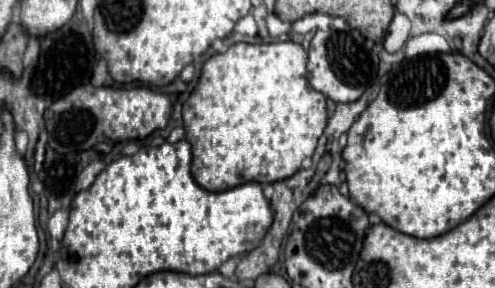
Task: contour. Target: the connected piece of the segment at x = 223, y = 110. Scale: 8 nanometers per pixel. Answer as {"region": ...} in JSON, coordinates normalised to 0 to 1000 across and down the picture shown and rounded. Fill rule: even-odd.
{"region":[[[594,142],[570,149],[477,149],[457,184],[424,198],[404,281],[372,358],[376,490],[388,503],[388,615],[416,663],[457,663],[489,635],[558,635],[606,594],[610,559],[634,538],[663,420],[659,337],[622,288],[622,184]]]}

